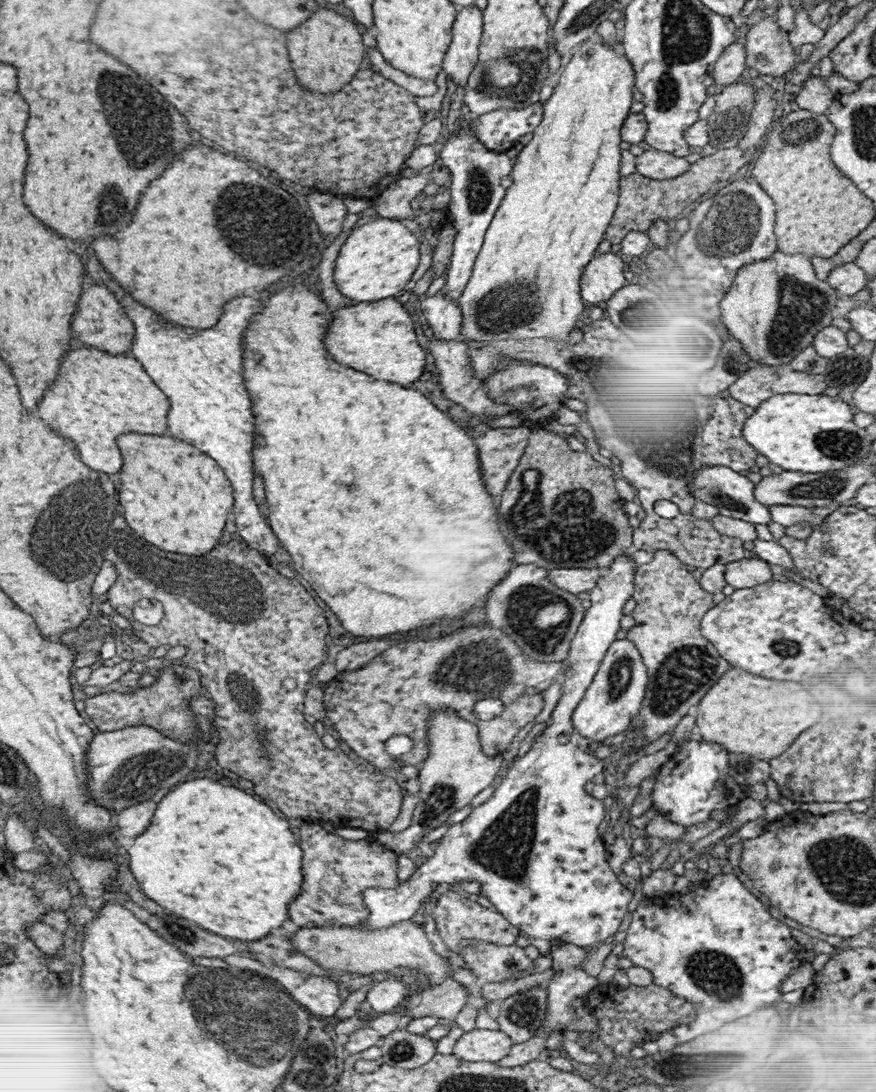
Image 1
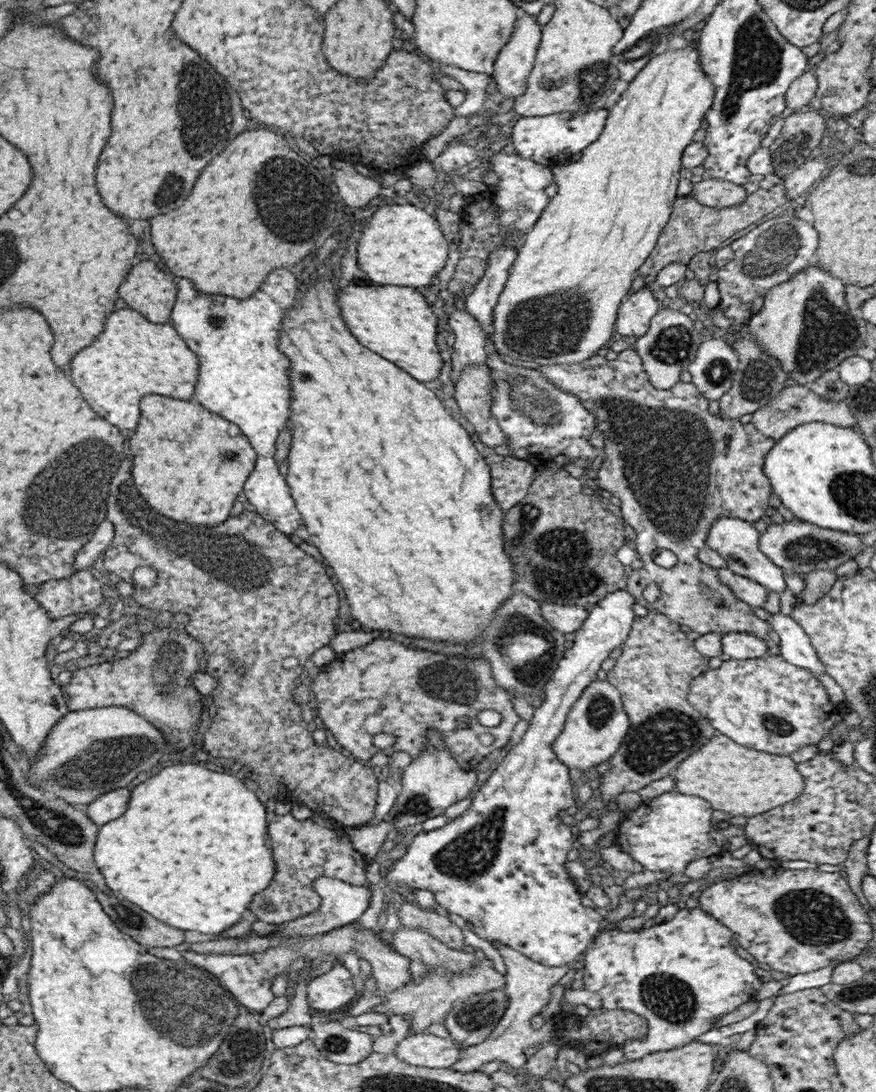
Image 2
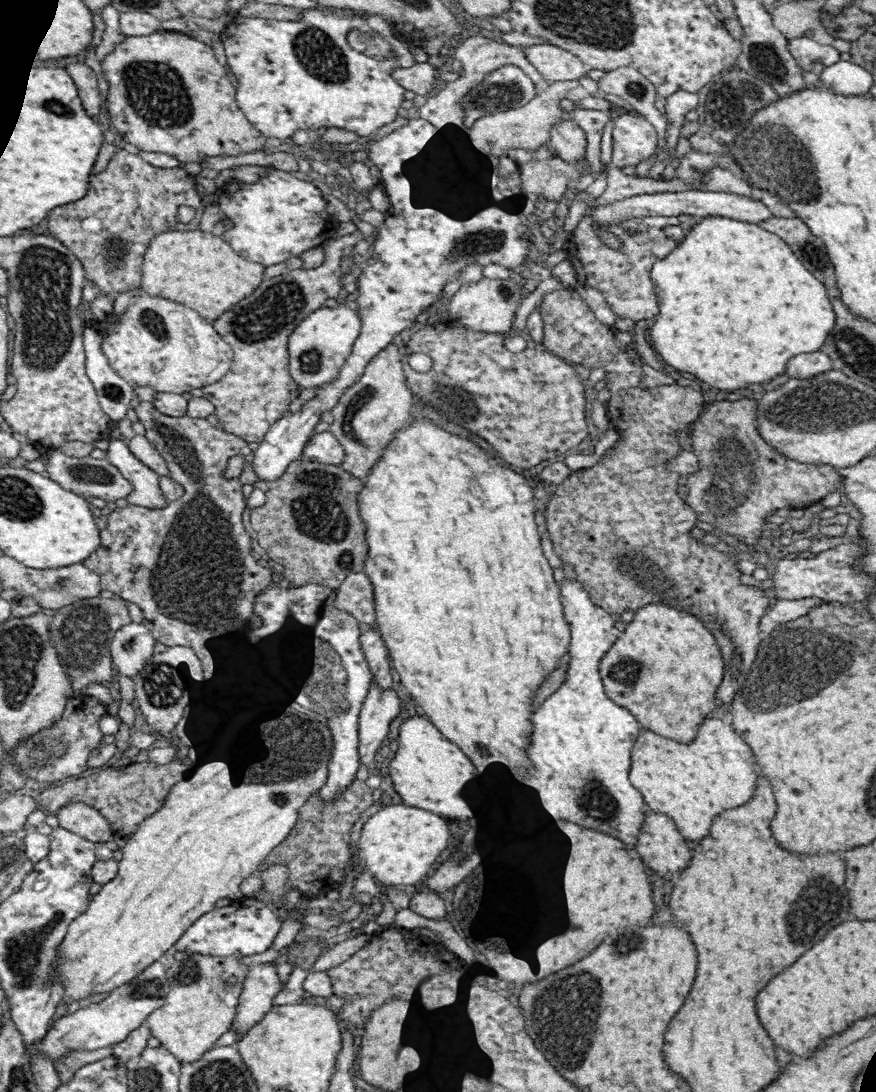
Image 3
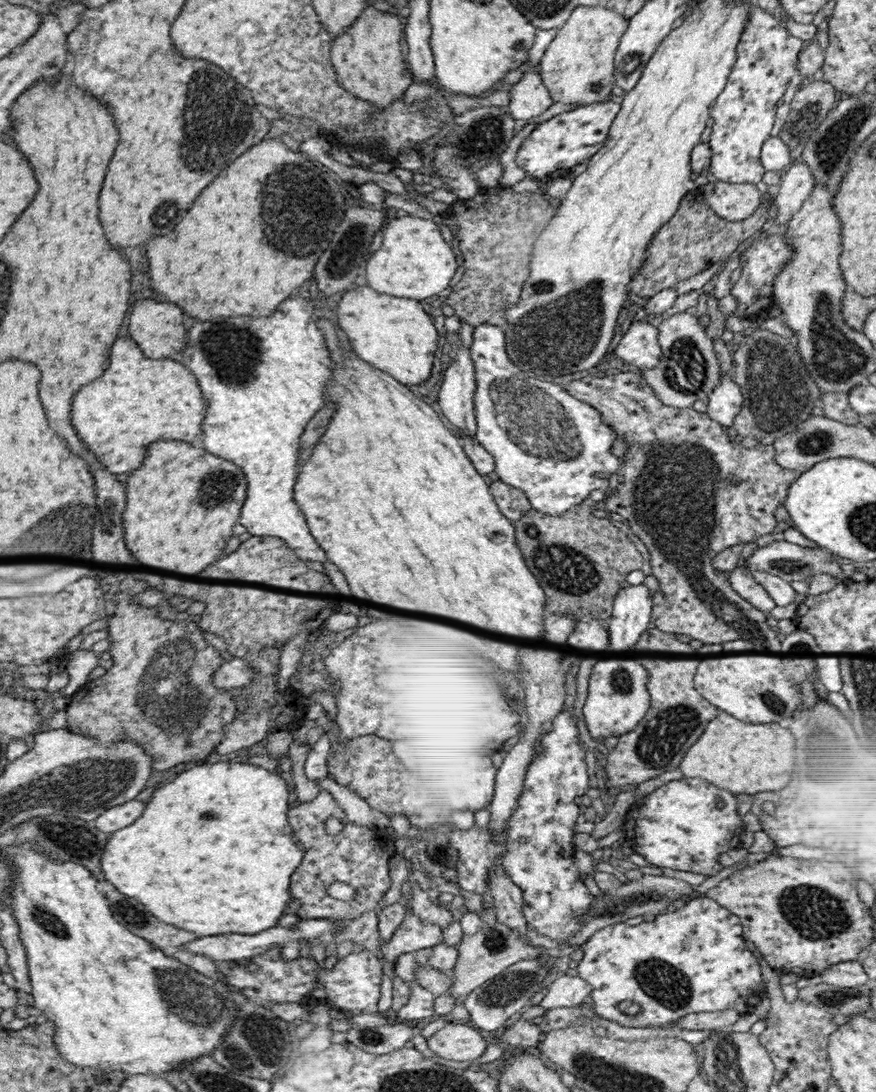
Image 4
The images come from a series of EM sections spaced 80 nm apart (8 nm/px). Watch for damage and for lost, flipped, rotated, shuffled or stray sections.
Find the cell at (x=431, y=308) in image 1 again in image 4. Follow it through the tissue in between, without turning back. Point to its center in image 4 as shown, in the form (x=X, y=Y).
(x=456, y=397)

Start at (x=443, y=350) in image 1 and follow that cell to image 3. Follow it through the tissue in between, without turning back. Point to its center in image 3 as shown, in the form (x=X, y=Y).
(x=376, y=655)

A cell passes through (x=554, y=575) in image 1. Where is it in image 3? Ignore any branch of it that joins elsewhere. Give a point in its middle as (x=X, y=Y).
(x=323, y=446)

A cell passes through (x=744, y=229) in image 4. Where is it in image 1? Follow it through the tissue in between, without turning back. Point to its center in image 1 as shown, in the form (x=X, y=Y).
(x=641, y=201)

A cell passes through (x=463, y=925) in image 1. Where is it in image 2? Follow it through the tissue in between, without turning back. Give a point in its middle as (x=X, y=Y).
(x=438, y=927)

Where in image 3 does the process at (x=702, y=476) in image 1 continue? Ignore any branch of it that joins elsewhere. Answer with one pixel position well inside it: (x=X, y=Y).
(x=146, y=493)

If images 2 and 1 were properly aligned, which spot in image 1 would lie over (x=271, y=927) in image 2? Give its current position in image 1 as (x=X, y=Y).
(x=324, y=935)

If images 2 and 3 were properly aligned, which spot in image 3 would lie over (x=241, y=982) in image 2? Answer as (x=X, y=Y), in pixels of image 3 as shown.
(x=716, y=166)

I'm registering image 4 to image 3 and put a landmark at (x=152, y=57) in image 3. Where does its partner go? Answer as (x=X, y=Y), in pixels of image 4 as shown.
(x=824, y=946)

